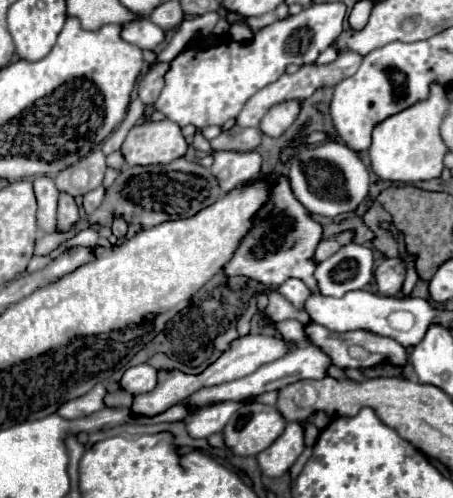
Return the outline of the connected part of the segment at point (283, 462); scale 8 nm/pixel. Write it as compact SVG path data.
M287 423L281 437L271 447L257 455L257 463L267 477L281 477L283 473L289 471L289 467L305 449L303 433L305 429L301 423Z

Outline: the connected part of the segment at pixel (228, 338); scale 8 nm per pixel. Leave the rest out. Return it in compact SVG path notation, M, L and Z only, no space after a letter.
M231 329L231 331L227 331L225 335L219 335L219 337L215 339L215 347L217 347L219 351L225 351L225 349L229 349L231 341L233 341L233 339L237 339L237 337L239 337L237 329Z

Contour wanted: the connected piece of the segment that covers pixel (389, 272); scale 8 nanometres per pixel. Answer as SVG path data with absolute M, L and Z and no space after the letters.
M399 257L385 259L375 271L379 293L385 297L395 297L401 291L403 279L405 279L405 263Z

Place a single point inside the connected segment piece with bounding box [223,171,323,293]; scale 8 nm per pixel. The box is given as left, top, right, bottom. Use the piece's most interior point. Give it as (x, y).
(282, 240)

